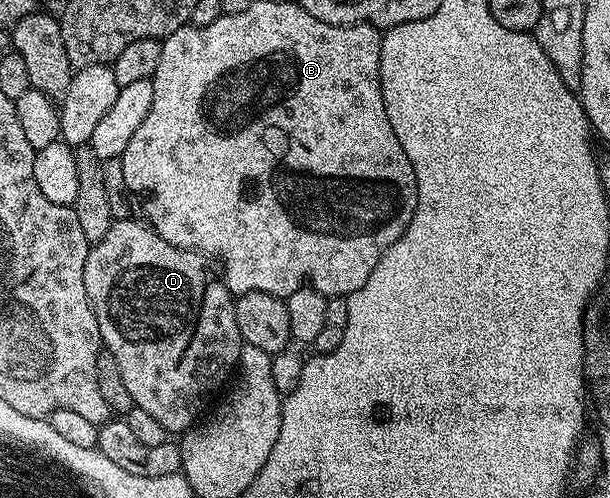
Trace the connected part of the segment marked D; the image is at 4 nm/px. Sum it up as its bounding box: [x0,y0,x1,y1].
[83,217,243,433]

